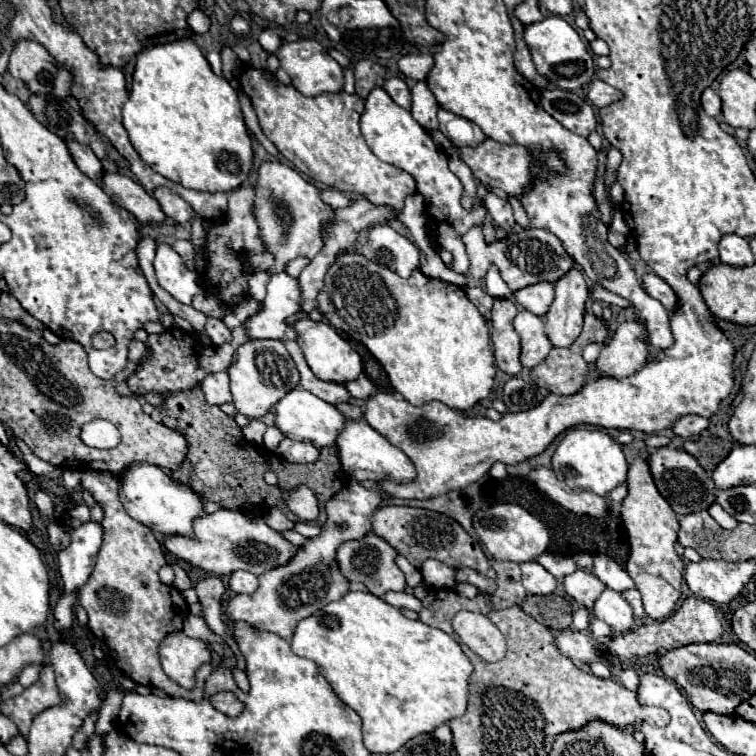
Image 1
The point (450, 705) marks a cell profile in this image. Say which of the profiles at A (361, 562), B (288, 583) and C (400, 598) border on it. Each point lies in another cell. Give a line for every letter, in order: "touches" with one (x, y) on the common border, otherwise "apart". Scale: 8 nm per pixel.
A: touches (375, 595)
B: touches (315, 613)
C: touches (391, 605)

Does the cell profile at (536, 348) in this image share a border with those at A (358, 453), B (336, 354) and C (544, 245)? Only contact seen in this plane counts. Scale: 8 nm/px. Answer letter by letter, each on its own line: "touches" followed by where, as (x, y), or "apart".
A: apart
B: apart
C: apart

